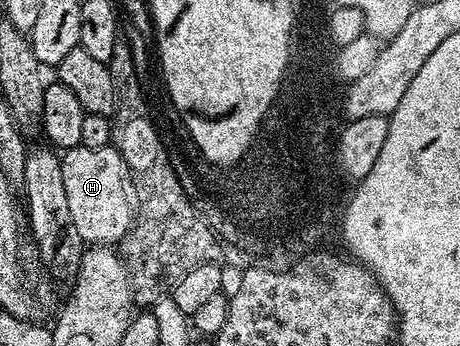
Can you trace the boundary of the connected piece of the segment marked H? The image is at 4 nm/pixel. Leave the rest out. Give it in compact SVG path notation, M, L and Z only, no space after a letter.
M78 146L68 149L61 156L61 169L63 170L63 186L67 190L67 203L71 205L71 218L75 218L75 226L79 229L81 239L89 246L116 245L122 240L121 232L124 231L125 211L131 204L131 196L127 191L127 169L116 147L91 150Z

